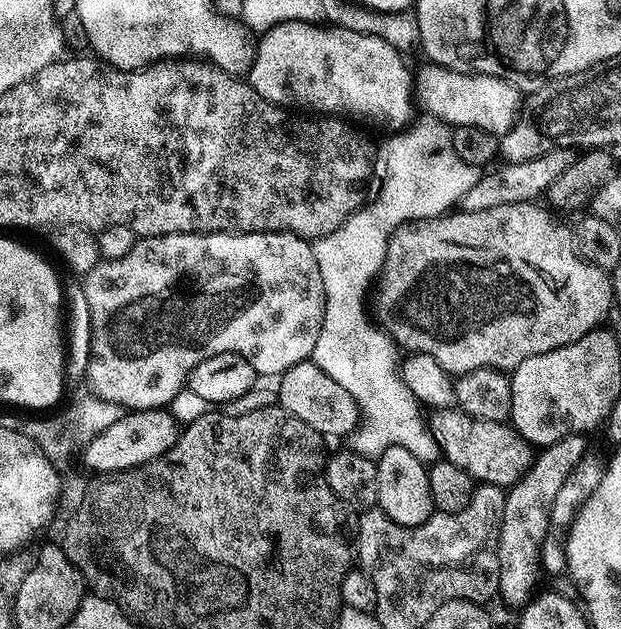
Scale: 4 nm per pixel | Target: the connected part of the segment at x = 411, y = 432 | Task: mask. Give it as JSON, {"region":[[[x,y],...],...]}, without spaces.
{"region":[[[424,121],[418,126],[413,124],[400,132],[390,133],[393,135],[379,146],[375,154],[375,170],[379,175],[379,182],[381,178],[381,187],[378,188],[377,195],[374,198],[372,195],[360,210],[354,212],[339,228],[335,228],[335,232],[312,243],[315,264],[319,264],[319,276],[323,276],[325,293],[323,328],[313,349],[312,361],[316,362],[319,368],[323,368],[323,372],[327,372],[327,376],[331,376],[335,384],[347,388],[347,392],[351,392],[355,400],[359,421],[351,435],[352,449],[358,454],[376,460],[387,448],[398,446],[407,448],[407,452],[411,452],[411,456],[415,456],[420,462],[432,464],[439,458],[435,436],[429,430],[426,415],[421,415],[423,413],[421,403],[401,378],[397,343],[371,321],[371,314],[367,309],[367,294],[365,298],[365,289],[368,286],[370,289],[380,275],[381,267],[385,265],[387,244],[393,233],[400,226],[406,226],[408,222],[442,217],[446,212],[452,211],[460,203],[461,198],[467,196],[467,192],[471,192],[475,184],[473,174],[478,167],[463,164],[463,160],[459,160],[459,155],[455,152],[452,129],[444,122]]]}

